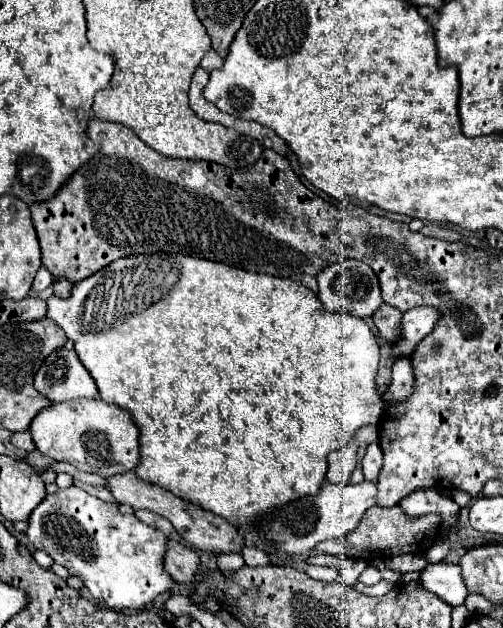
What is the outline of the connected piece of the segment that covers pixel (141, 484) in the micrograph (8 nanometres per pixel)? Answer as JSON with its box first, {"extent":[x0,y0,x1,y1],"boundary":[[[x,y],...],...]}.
{"extent":[106,470,244,554],"boundary":[[[134,470],[126,472],[126,474],[116,474],[116,476],[106,478],[106,488],[112,492],[112,496],[116,498],[118,504],[128,504],[134,510],[150,510],[150,512],[160,514],[166,520],[170,520],[172,526],[176,528],[176,532],[180,534],[180,538],[192,548],[222,554],[222,552],[240,552],[240,548],[244,546],[240,532],[234,526],[230,526],[230,522],[226,522],[224,518],[218,518],[216,514],[210,514],[208,510],[202,510],[202,508],[170,494],[168,490],[164,490],[156,484],[140,480],[134,474]]]}

